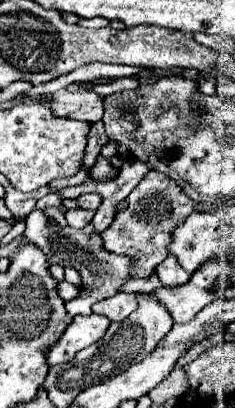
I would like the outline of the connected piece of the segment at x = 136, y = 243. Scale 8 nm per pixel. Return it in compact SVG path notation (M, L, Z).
M151 170L127 196L127 208L121 210L115 216L115 222L111 222L111 226L101 234L105 248L117 254L133 256L137 260L137 268L131 272L131 276L147 278L167 256L167 246L171 244L171 230L175 230L175 226L179 226L179 222L183 222L187 214L199 212L197 204L199 202L193 202L185 196L181 186L177 186L171 176Z

